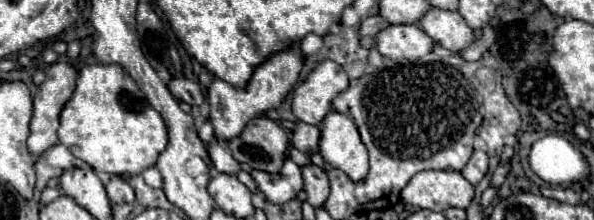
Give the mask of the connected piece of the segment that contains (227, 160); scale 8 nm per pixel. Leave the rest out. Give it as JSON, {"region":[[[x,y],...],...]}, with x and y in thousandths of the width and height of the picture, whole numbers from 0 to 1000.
{"region":[[[359,632],[352,650],[352,705],[355,705],[355,741],[365,777],[386,786],[386,795],[399,795],[406,777],[402,732],[389,705],[389,677],[379,650],[372,659],[365,632]]]}

